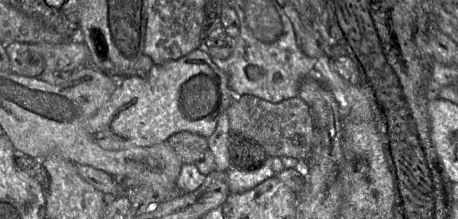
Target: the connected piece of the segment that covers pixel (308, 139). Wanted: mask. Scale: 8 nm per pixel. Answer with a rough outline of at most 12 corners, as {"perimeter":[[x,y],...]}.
{"perimeter":[[244,94],[230,130],[268,156],[304,161],[313,141],[300,97],[272,103]]}

